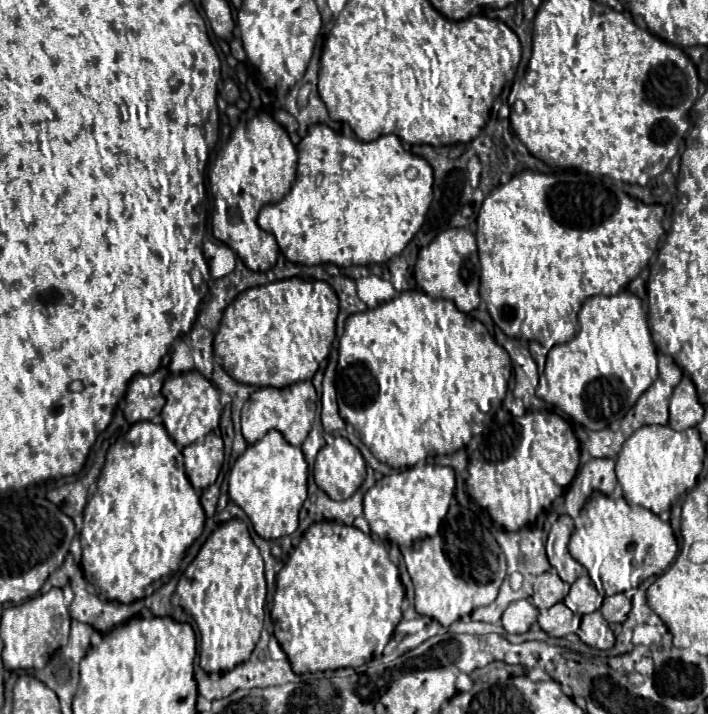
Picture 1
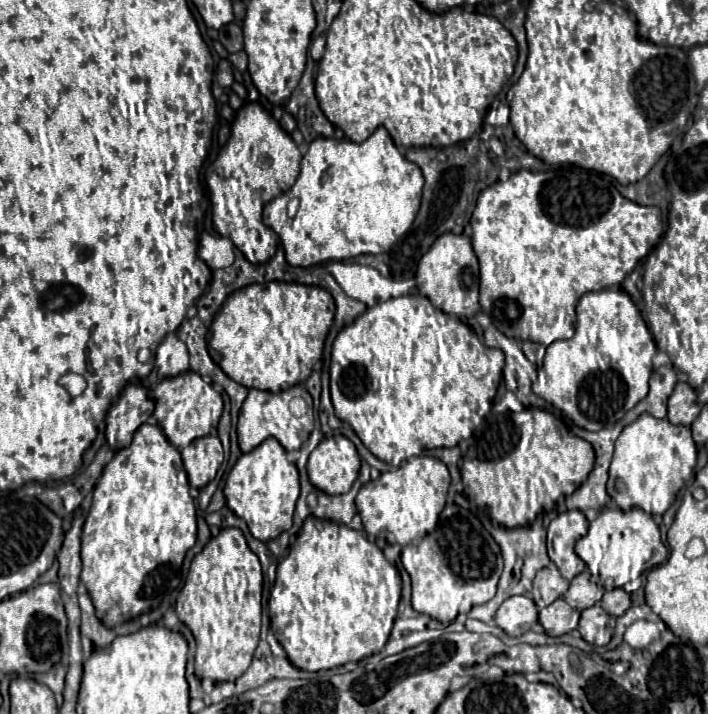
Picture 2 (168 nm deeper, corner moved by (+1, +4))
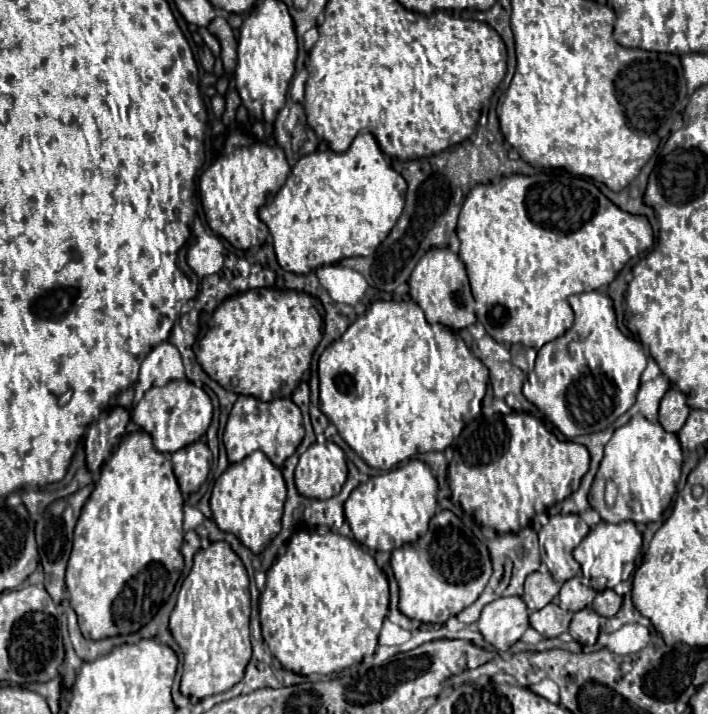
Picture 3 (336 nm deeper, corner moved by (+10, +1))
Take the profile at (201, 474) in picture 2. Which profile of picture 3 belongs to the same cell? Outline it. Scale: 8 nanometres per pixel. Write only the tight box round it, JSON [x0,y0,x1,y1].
[172,442,210,496]

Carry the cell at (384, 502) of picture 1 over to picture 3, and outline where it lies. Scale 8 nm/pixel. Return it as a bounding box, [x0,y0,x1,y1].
[344,460,438,552]

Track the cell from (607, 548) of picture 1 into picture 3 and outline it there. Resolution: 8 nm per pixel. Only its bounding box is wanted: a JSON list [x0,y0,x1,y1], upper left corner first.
[574,522,642,592]

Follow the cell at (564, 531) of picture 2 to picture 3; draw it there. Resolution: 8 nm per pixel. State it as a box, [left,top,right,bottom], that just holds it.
[538,514,588,584]

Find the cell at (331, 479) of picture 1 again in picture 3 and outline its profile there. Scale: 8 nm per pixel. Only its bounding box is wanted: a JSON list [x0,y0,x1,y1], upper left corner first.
[296,440,346,498]

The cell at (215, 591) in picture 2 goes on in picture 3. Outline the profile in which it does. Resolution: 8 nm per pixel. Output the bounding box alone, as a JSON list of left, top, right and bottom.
[170,540,252,698]

